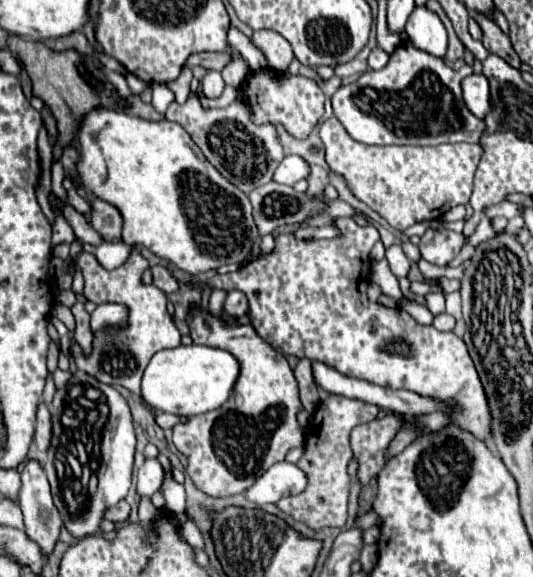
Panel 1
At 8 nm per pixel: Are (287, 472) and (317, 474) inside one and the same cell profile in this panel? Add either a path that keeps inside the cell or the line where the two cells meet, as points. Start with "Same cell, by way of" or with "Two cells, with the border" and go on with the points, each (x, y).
Two cells, with the border (276, 504), (280, 499), (300, 495), (300, 493), (306, 490), (309, 483), (308, 475), (296, 464)

